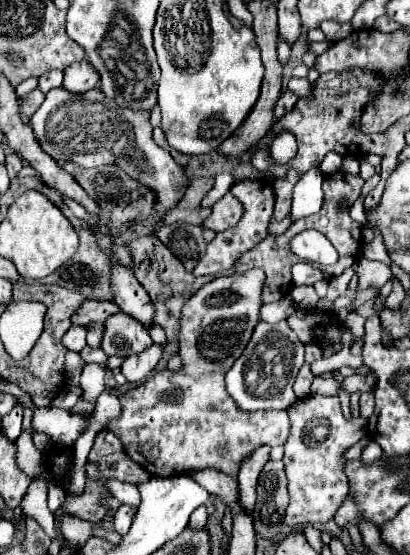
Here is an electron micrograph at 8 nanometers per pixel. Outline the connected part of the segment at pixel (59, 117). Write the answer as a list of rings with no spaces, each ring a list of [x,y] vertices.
[[[63,88],[47,92],[45,102],[31,116],[31,128],[41,148],[57,162],[75,162],[81,168],[95,168],[103,164],[119,166],[127,176],[145,184],[155,192],[155,214],[163,218],[187,190],[185,170],[171,158],[167,150],[157,146],[151,138],[149,112],[123,110],[115,100],[103,96],[99,90],[85,94],[71,94]]]

